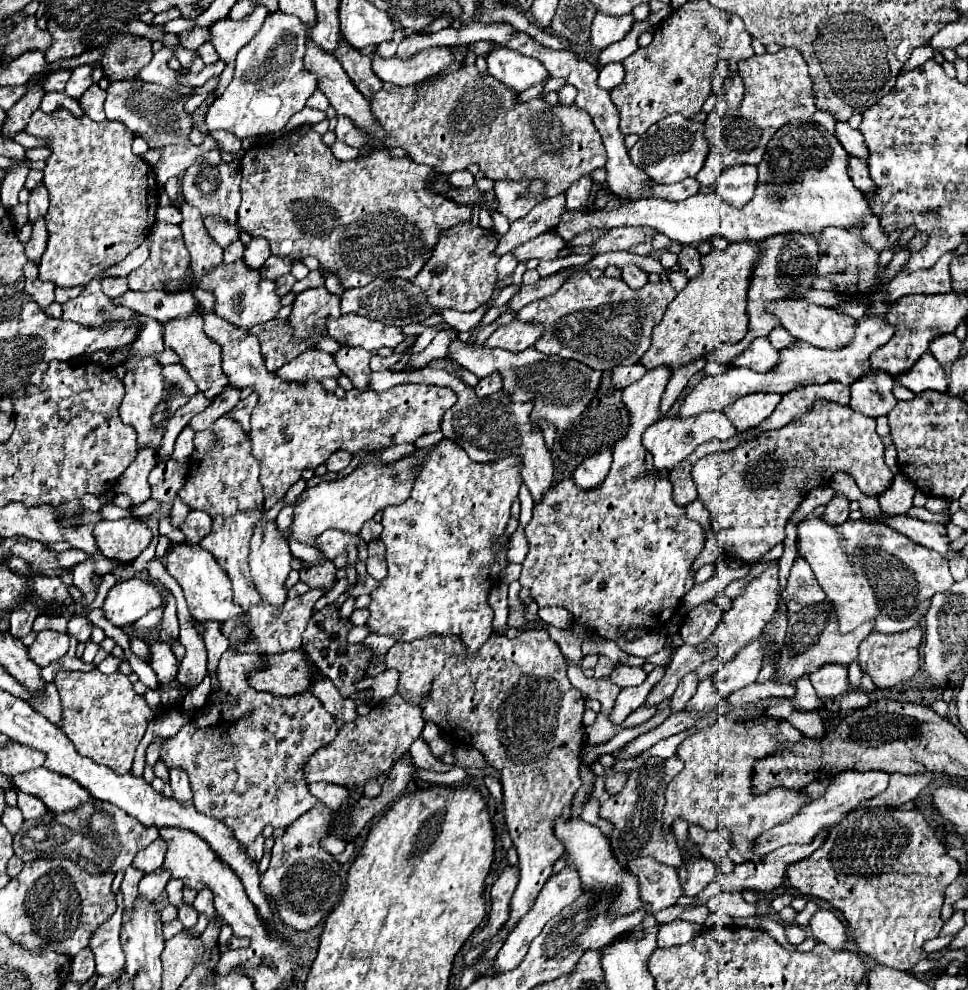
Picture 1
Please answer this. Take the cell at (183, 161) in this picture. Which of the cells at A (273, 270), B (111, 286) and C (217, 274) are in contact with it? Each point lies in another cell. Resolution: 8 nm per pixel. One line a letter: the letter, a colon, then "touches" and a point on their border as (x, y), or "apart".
A: apart
B: apart
C: apart

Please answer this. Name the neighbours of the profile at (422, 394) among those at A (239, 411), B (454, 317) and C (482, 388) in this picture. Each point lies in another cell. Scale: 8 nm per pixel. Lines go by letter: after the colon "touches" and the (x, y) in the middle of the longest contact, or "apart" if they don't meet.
A: touches (252, 410)
B: apart
C: apart

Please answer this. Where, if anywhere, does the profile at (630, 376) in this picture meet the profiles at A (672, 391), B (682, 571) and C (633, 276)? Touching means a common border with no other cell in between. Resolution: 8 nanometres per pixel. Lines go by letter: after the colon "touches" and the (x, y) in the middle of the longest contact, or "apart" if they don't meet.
A: apart
B: touches (634, 382)
C: apart

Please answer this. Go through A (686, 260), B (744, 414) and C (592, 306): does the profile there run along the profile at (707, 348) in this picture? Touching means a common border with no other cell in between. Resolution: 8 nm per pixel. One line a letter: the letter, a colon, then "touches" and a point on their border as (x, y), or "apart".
A: touches (701, 269)
B: apart
C: touches (656, 326)

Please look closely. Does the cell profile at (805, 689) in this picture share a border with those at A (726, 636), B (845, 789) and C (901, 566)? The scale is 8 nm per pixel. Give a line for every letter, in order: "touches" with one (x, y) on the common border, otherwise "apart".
A: apart
B: apart
C: apart

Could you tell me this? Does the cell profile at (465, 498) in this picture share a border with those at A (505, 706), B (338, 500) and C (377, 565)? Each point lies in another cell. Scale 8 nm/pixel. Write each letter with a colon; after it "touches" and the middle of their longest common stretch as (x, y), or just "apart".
A: touches (445, 637)
B: touches (413, 483)
C: touches (386, 570)

